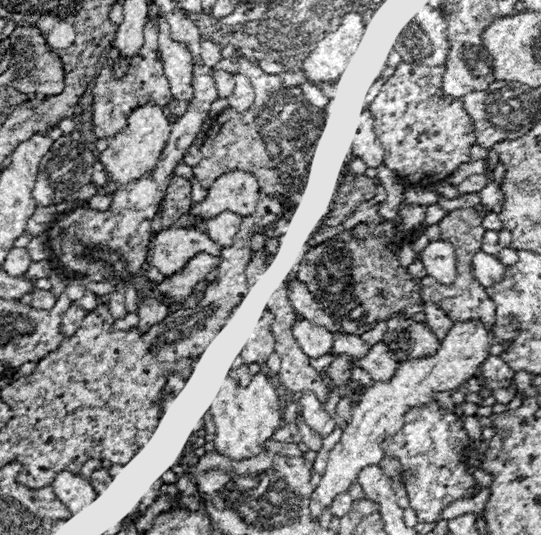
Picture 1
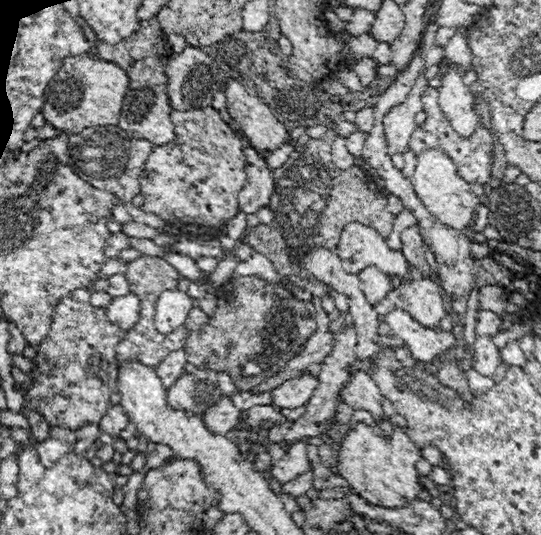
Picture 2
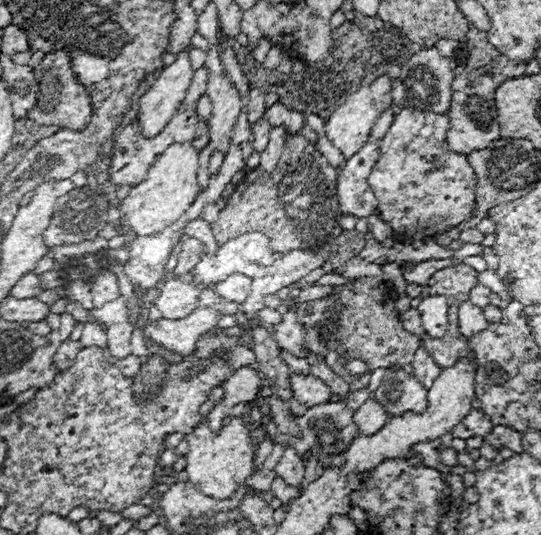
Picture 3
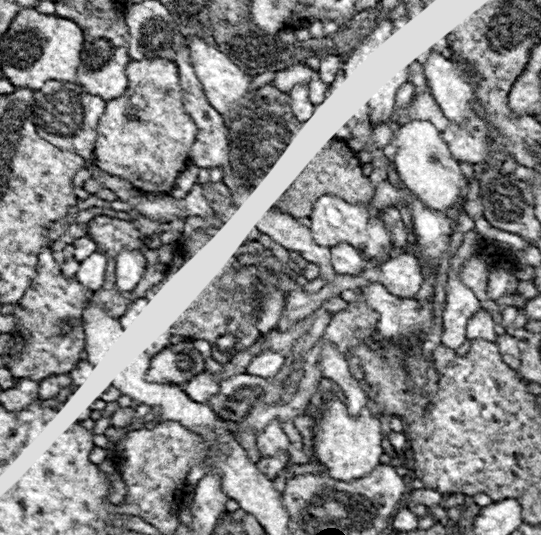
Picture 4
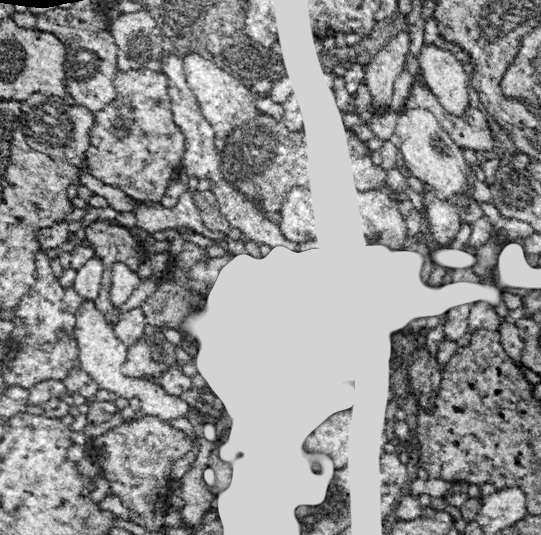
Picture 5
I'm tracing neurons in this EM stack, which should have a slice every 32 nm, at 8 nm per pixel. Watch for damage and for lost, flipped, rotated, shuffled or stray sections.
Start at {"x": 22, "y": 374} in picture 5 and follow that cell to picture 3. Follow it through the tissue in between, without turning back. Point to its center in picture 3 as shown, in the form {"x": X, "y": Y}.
{"x": 511, "y": 381}

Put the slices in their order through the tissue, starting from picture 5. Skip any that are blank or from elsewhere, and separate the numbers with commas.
5, 4, 3, 2, 1

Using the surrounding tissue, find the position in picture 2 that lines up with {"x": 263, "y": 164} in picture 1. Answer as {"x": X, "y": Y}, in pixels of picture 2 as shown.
{"x": 330, "y": 220}

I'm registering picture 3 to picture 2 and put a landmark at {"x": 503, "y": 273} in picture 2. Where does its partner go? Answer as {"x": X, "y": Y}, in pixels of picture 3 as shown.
{"x": 94, "y": 268}

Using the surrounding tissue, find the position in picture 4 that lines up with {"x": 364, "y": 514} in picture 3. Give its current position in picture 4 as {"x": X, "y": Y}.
{"x": 189, "y": 474}

